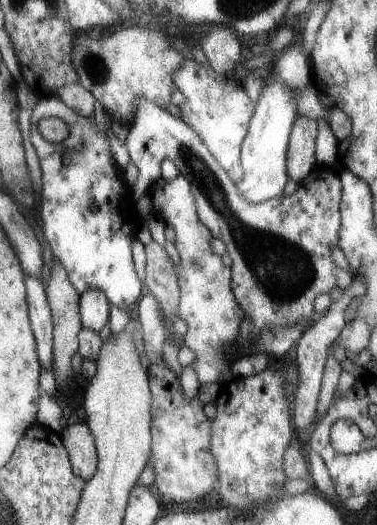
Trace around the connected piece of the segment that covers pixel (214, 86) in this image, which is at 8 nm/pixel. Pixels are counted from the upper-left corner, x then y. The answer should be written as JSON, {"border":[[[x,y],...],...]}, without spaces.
{"border":[[[193,57],[173,71],[173,85],[183,95],[183,101],[177,105],[179,119],[191,127],[191,131],[201,139],[203,147],[207,147],[217,165],[229,173],[229,169],[239,161],[241,143],[247,135],[255,103],[247,97],[235,73],[219,75],[211,67],[195,63]]]}

